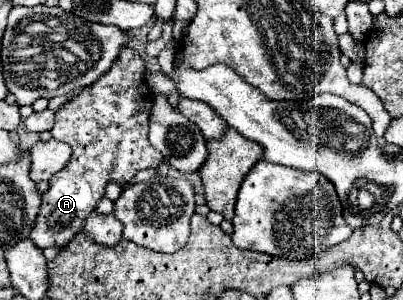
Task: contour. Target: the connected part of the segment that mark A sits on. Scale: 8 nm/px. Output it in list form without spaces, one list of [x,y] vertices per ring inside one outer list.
[[[126,46],[110,72],[104,72],[90,88],[84,88],[58,108],[56,124],[50,132],[54,140],[66,142],[72,148],[72,156],[66,168],[50,178],[50,188],[42,194],[42,206],[30,232],[30,240],[38,248],[64,248],[82,232],[86,216],[96,208],[110,182],[126,186],[136,172],[158,168],[164,158],[148,142],[152,100],[154,94],[144,80],[144,60],[136,50]]]

